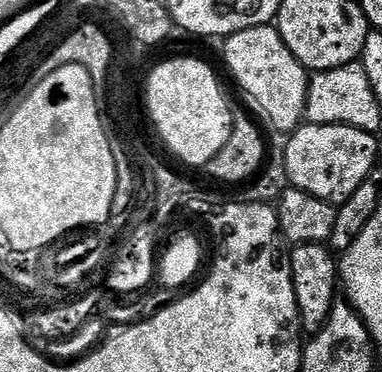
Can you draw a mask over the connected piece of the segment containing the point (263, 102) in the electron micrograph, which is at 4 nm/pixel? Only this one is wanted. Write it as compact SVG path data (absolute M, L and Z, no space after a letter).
M267 25L237 31L225 43L222 55L226 58L226 67L230 70L243 101L246 102L245 110L267 132L293 133L303 126L310 75L300 65L300 61L292 57L292 49L284 45L284 37L280 37L277 26Z

